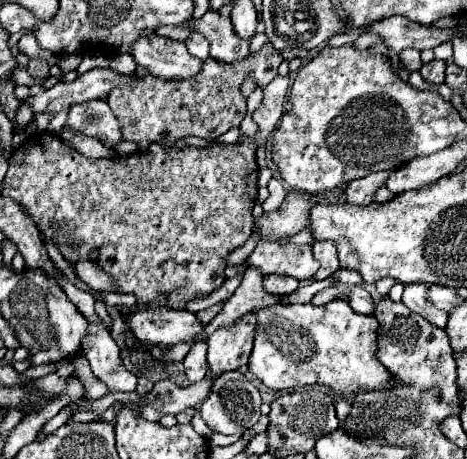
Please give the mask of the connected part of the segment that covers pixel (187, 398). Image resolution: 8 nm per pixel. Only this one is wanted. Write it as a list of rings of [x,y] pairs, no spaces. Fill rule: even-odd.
[[[163,379],[163,381],[157,381],[155,387],[153,387],[153,391],[147,393],[147,395],[139,395],[139,393],[131,391],[131,393],[108,393],[102,398],[96,400],[90,400],[82,396],[73,402],[69,402],[69,405],[74,404],[74,412],[85,409],[95,410],[102,413],[115,402],[121,401],[121,403],[133,403],[133,405],[139,407],[143,419],[147,419],[147,421],[159,421],[163,415],[173,415],[173,417],[175,417],[177,413],[185,411],[187,407],[195,407],[195,405],[199,405],[199,403],[205,401],[205,397],[209,395],[209,389],[211,389],[211,385],[209,385],[207,381],[199,381],[199,383],[193,383],[193,385],[189,385],[189,387],[179,387],[179,385],[175,385],[173,381]]]

